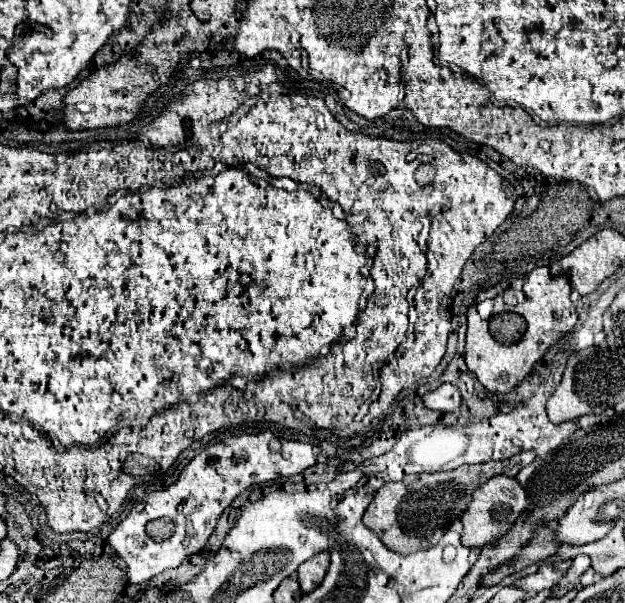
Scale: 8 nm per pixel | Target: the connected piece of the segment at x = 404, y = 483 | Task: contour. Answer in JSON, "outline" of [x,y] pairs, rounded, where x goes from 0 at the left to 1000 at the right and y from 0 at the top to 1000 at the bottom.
{"outline":[[[835,748],[810,765],[781,765],[771,771],[742,771],[717,784],[672,784],[650,788],[637,801],[618,801],[605,811],[595,834],[582,847],[582,871],[598,881],[608,897],[640,920],[656,920],[685,910],[701,900],[710,881],[720,874],[723,861],[733,861],[752,834],[752,821],[774,798],[790,788],[826,791],[829,781],[858,761],[854,748]]]}

